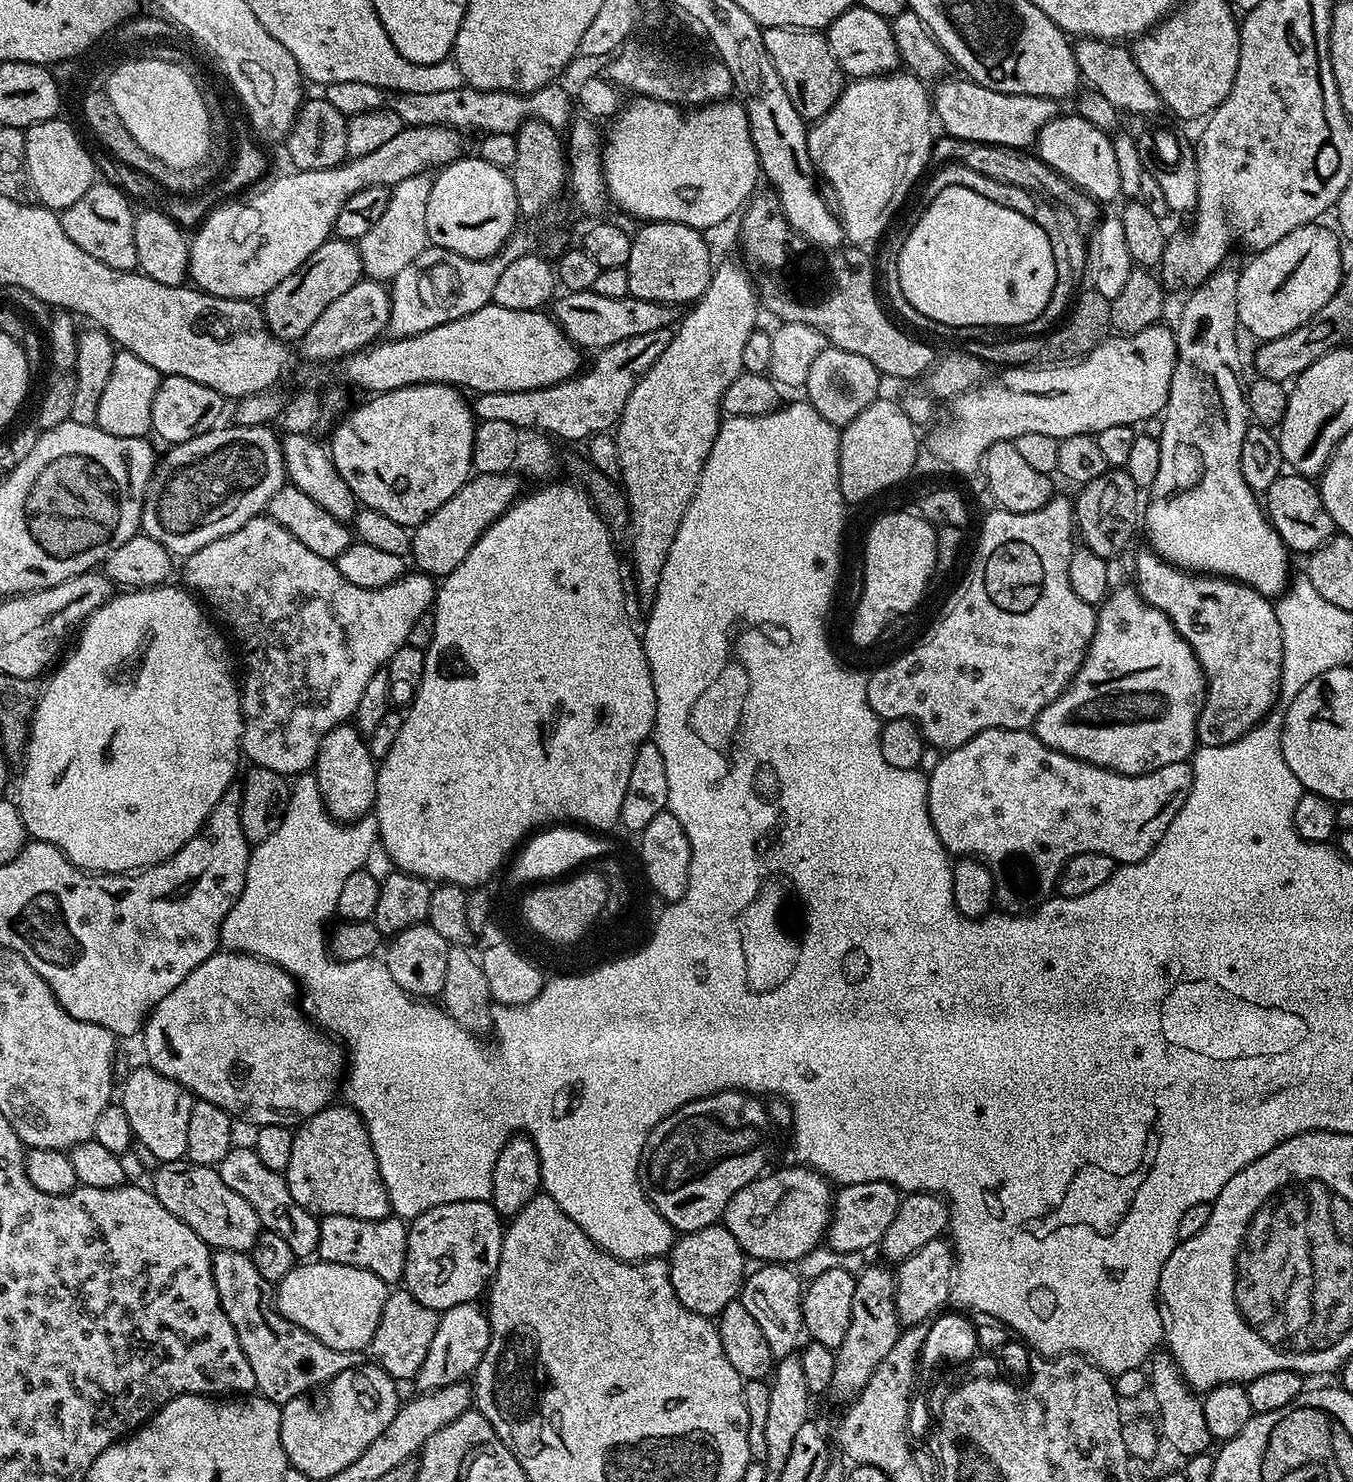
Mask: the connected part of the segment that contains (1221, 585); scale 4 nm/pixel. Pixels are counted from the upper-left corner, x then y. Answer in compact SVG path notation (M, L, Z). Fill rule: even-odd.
M1143 550L1136 556L1134 587L1150 606L1162 610L1178 634L1194 650L1208 681L1208 692L1196 723L1196 739L1203 747L1226 746L1242 739L1268 713L1277 707L1282 670L1282 630L1278 626L1276 605L1250 586L1226 576L1197 574L1166 563L1154 551Z

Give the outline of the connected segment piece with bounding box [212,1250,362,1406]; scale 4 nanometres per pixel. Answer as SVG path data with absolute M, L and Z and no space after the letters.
M216 1250L212 1252L212 1273L214 1274L214 1290L218 1290L218 1302L222 1306L222 1310L226 1314L226 1318L230 1318L230 1326L234 1326L234 1334L238 1334L238 1346L242 1346L242 1354L246 1354L246 1362L250 1362L250 1370L254 1370L254 1378L256 1379L256 1392L264 1396L270 1402L283 1406L286 1402L290 1402L295 1396L304 1396L308 1394L311 1388L327 1385L329 1380L333 1380L338 1374L342 1374L342 1370L350 1370L356 1368L362 1363L362 1356L359 1352L343 1352L342 1350L334 1350L330 1346L326 1346L322 1342L318 1342L318 1338L314 1338L314 1334L310 1334L306 1330L302 1330L302 1326L294 1326L287 1318L279 1312L274 1299L273 1285L269 1284L266 1278L262 1278L262 1274L258 1274L251 1255L246 1252L235 1252L234 1250Z

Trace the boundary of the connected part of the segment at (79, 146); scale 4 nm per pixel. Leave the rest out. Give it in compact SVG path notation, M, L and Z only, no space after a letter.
M64 118L47 120L31 124L25 131L26 166L28 177L32 183L35 199L43 207L53 210L63 210L74 206L86 190L97 179L98 164L88 153L86 145L80 141L80 136L64 121Z

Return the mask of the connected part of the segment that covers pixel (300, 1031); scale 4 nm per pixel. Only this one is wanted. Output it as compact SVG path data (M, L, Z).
M218 950L213 956L206 958L202 966L190 970L190 974L186 974L186 978L182 978L182 982L178 982L178 986L174 986L174 990L170 990L170 994L166 994L166 998L162 998L162 1002L158 1002L158 1006L149 1012L142 1029L143 1036L144 1056L148 1059L145 1060L147 1067L158 1070L158 1074L178 1082L187 1092L191 1092L196 1100L214 1102L214 1106L226 1110L228 1115L237 1121L248 1121L257 1126L262 1124L282 1126L293 1122L292 1120L303 1122L310 1119L333 1103L332 1095L335 1092L337 1095L346 1072L345 1049L335 1039L325 1035L309 1017L304 1015L298 1003L298 985L292 979L292 975L276 964L271 964L269 960L262 960L259 956L247 952Z

